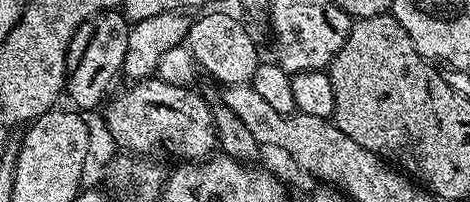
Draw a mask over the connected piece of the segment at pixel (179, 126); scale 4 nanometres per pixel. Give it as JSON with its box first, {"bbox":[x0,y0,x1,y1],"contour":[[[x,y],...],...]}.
{"bbox":[104,76,215,160],"contour":[[[157,76],[135,81],[131,86],[134,86],[131,90],[120,91],[104,106],[106,130],[126,149],[123,151],[154,156],[150,154],[166,149],[182,158],[178,160],[205,160],[215,153],[214,110],[194,91],[196,89],[166,83]]]}

